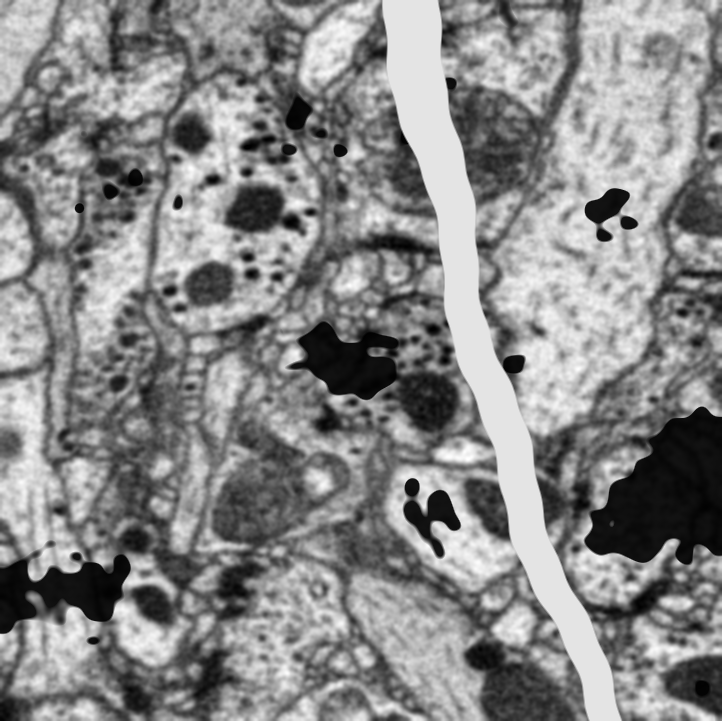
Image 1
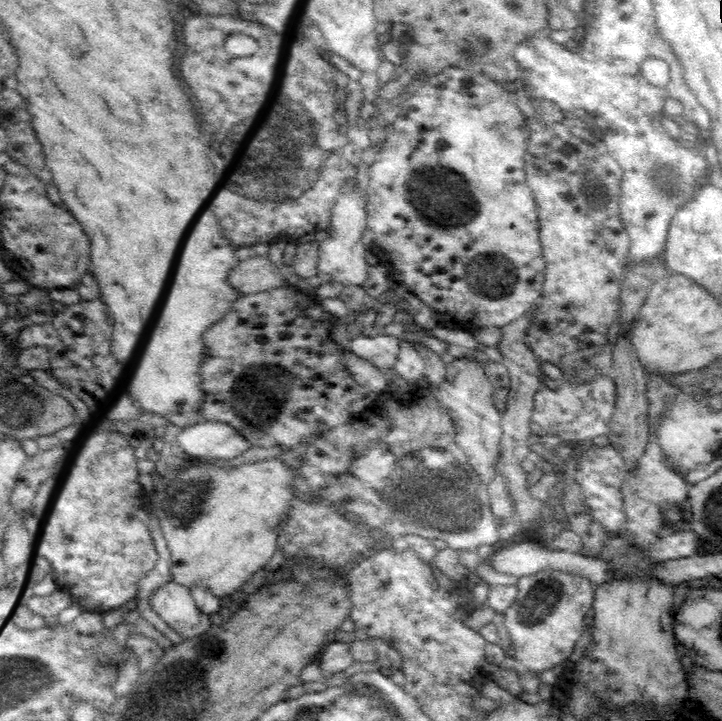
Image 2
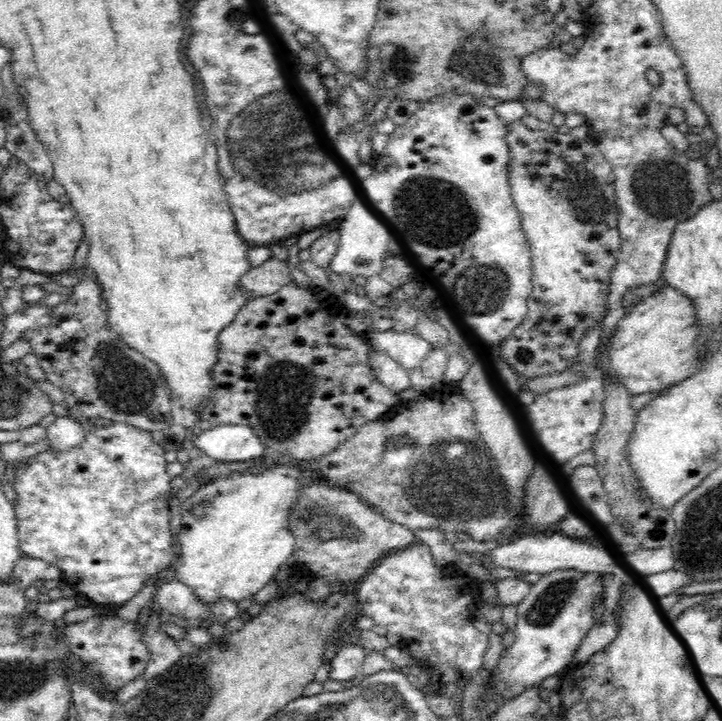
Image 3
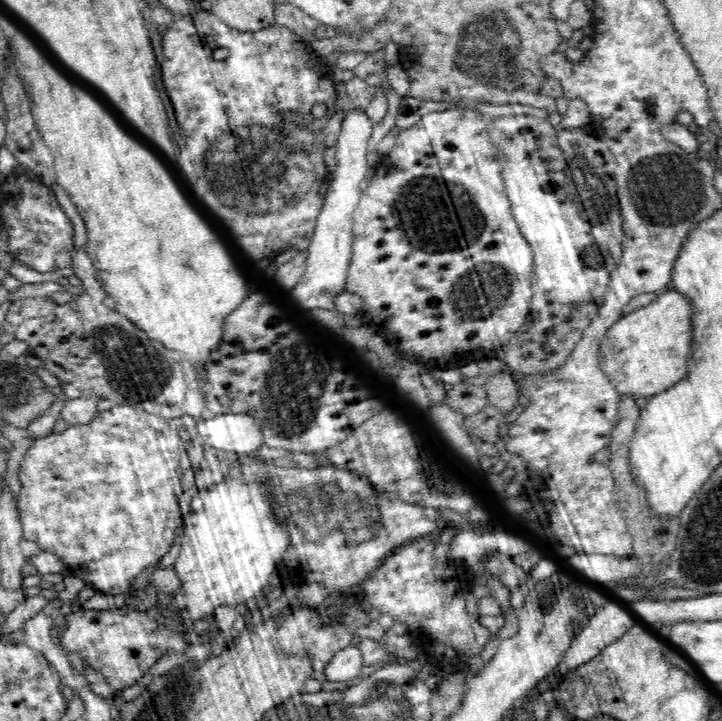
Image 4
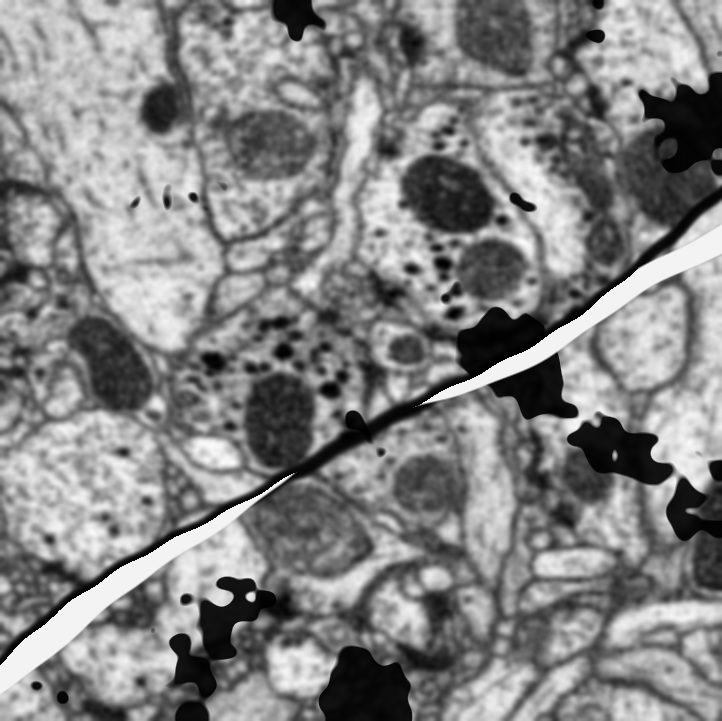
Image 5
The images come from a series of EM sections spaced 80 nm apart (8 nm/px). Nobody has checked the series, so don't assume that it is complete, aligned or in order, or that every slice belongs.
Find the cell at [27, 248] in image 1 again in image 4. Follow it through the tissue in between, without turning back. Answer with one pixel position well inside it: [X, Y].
[683, 435]

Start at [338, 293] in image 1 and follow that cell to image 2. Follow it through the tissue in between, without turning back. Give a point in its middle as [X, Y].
[344, 257]

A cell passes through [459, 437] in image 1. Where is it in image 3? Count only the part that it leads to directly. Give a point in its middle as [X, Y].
[225, 444]

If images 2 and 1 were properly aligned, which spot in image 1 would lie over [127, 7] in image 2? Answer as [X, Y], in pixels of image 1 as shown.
[614, 0]

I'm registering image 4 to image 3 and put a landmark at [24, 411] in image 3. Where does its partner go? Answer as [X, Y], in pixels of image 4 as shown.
[33, 400]

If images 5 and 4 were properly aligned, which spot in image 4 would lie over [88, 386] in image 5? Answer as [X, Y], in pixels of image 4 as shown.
[112, 384]

